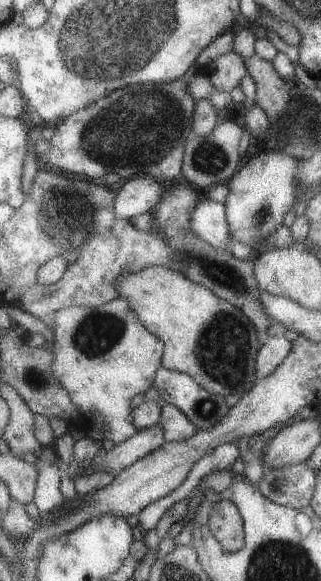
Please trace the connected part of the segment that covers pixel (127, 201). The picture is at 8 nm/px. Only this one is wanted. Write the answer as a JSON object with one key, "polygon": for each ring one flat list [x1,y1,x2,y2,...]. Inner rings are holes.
{"polygon":[[136,177,123,182,118,188,115,211,121,219,154,213,165,191,164,180,151,177]]}

